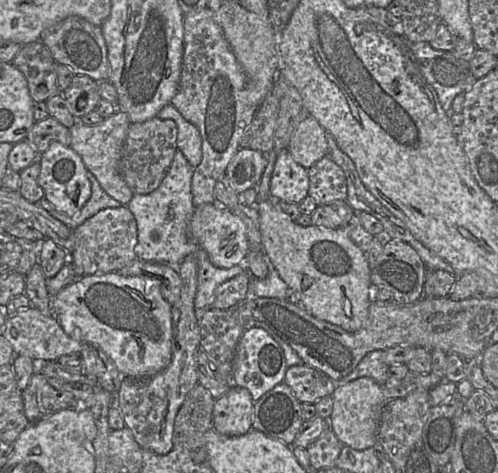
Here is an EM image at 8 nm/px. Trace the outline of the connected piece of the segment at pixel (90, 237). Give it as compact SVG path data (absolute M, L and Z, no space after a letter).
M126 206L105 208L72 230L74 249L68 255L76 278L119 272L137 258L135 246L138 242L137 223Z

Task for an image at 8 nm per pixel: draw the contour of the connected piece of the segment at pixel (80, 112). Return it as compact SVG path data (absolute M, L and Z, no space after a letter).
M74 75L63 96L75 119L95 111L101 99L97 82L85 75Z

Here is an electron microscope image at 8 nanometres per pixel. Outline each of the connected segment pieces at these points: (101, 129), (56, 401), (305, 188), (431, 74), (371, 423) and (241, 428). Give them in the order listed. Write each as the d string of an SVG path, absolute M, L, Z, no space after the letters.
M117 110L97 125L87 126L81 120L76 120L69 129L70 147L79 154L87 170L95 176L102 189L122 205L127 205L134 194L123 180L119 171L123 144L130 125L131 122L128 115L123 111Z
M36 371L22 391L24 413L29 423L35 423L62 409L80 409L75 397L53 388L46 378Z
M288 149L278 152L270 182L275 201L300 204L309 191L308 171L295 162Z
M428 42L413 43L411 50L421 73L435 89L442 108L448 115L453 114L451 106L454 98L468 91L477 80L470 71L469 61L456 58L453 52L436 50Z
M369 377L357 378L343 385L337 385L333 394L333 408L329 426L343 443L355 450L365 450L377 442L377 432L385 403L382 386Z
M231 386L215 400L212 427L227 436L240 436L252 429L254 401L243 387Z

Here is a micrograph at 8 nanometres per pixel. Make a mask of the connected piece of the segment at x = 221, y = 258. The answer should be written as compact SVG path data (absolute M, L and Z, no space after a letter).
M214 203L195 208L190 220L192 238L206 251L213 265L231 268L239 265L248 253L246 226L232 211Z

